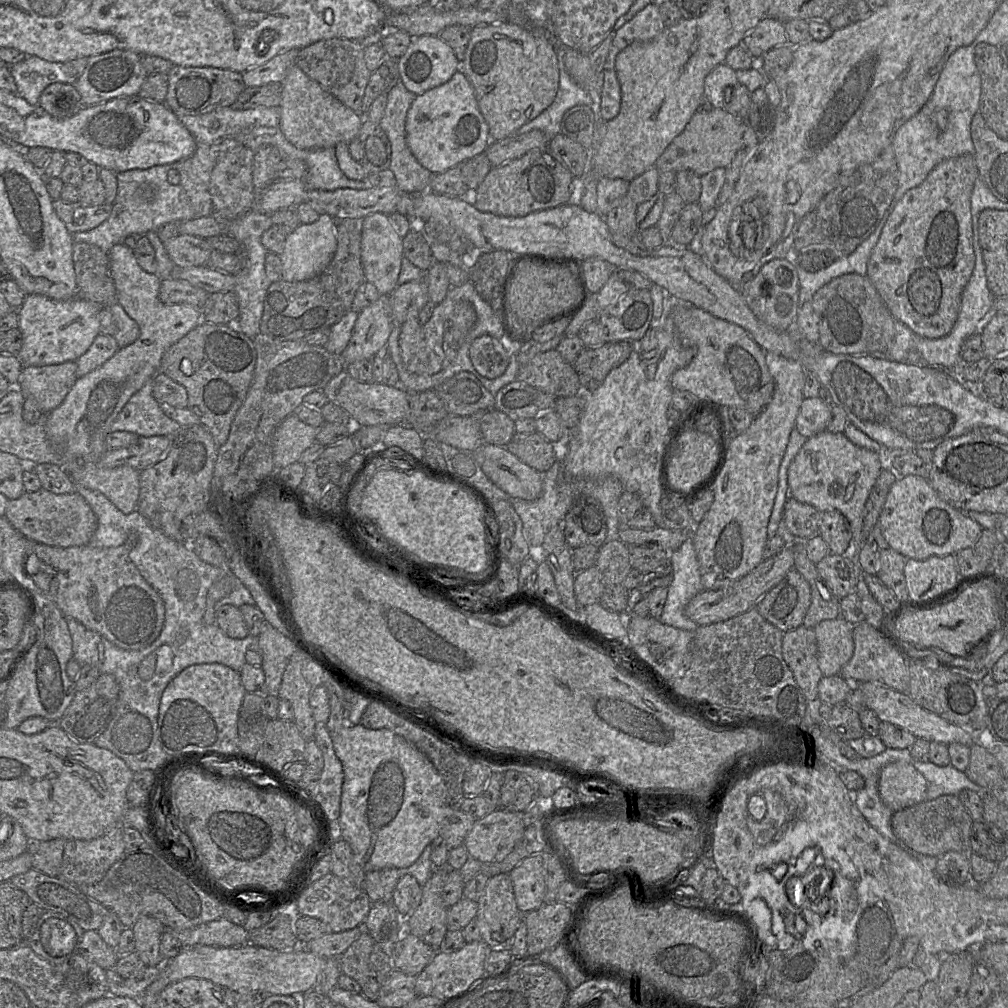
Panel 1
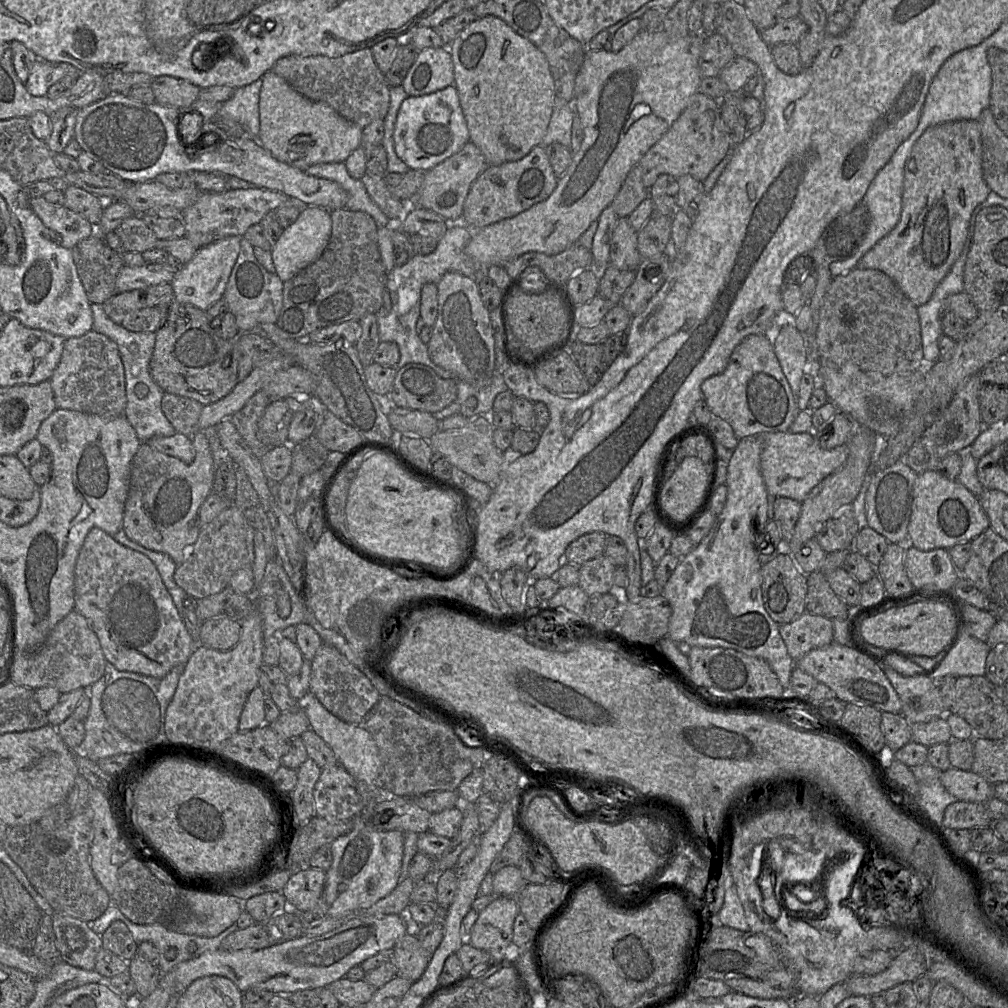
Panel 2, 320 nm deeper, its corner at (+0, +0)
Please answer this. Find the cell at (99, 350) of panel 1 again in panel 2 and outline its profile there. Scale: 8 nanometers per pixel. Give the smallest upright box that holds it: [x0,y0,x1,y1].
[49,330,127,417]

